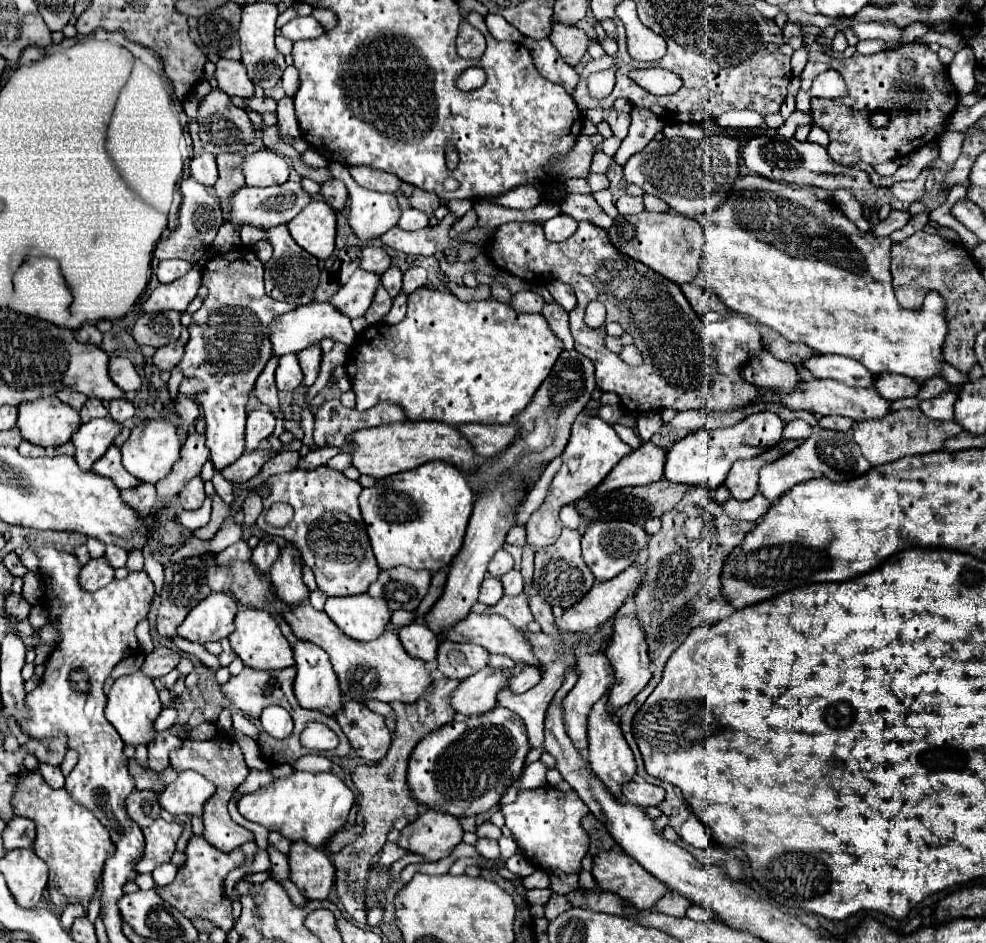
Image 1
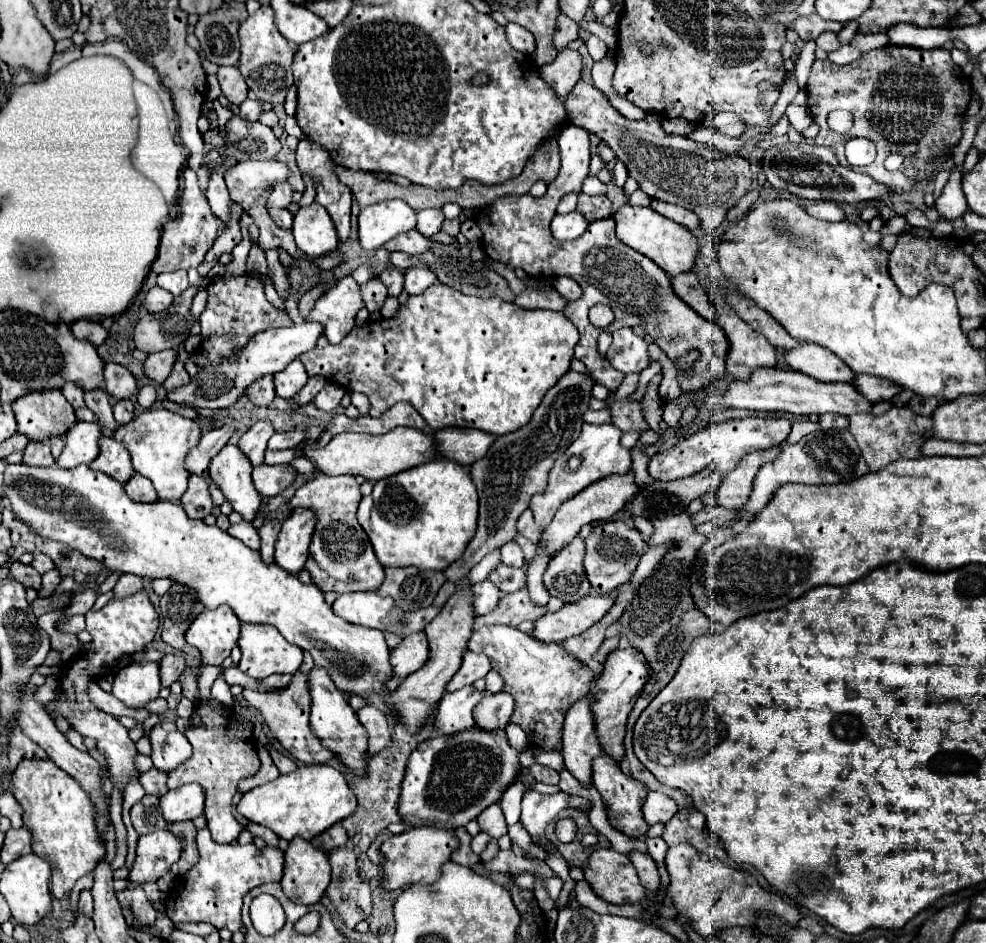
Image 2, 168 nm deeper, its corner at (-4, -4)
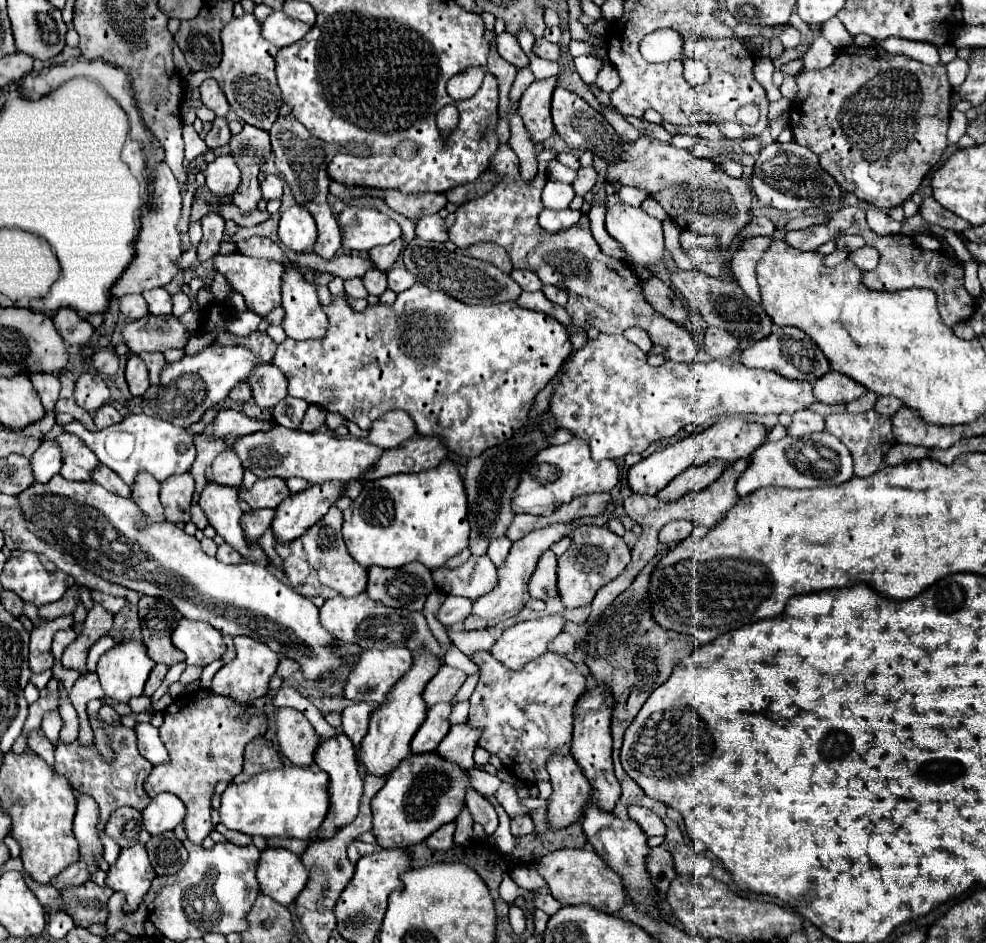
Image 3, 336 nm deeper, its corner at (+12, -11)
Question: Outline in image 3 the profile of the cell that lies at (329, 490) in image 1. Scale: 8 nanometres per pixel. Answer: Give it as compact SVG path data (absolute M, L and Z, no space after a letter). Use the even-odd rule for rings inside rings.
M336 504L328 510L328 514L318 520L308 532L300 536L300 542L290 542L288 546L276 544L276 552L282 558L284 572L292 584L292 588L306 596L322 596L322 598L332 598L332 596L356 596L366 590L368 584L368 574L366 568L362 568L348 552L342 540L342 512L336 508Z

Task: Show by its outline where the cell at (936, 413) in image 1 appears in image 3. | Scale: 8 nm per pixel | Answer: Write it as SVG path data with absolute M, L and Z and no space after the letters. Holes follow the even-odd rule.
M878 398L876 404L874 404L874 410L876 410L878 414L892 416L900 406L902 406L902 402L900 402L898 398Z

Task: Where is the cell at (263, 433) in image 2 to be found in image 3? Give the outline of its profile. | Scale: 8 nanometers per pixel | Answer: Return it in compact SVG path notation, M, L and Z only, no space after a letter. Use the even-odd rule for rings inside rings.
M226 448L222 454L218 454L214 458L212 466L210 466L210 478L212 478L212 482L222 484L222 486L240 488L242 474L244 474L244 468L240 464L240 458L230 448Z

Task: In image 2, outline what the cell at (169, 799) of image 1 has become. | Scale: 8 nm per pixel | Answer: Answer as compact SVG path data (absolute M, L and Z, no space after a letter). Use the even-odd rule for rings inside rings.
M198 783L170 789L160 797L160 807L168 823L200 817L204 813L204 789Z

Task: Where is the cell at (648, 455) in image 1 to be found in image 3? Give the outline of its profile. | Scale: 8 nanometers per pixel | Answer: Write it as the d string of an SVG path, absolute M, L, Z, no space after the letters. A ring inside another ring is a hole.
M552 524L552 526L546 526L546 528L540 528L540 530L534 530L530 534L526 534L524 538L516 540L510 548L510 554L508 558L504 560L502 568L498 566L498 584L492 592L480 596L478 600L474 600L474 606L472 606L472 614L464 620L464 630L482 630L482 628L490 628L498 622L504 622L512 616L516 616L526 600L528 600L528 580L532 576L532 572L536 570L536 562L538 562L538 556L548 550L554 542L558 542L560 538L564 538L566 534L570 532L570 524Z

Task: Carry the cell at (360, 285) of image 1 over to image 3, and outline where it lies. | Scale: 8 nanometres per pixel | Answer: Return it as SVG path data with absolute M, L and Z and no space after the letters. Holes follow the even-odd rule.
M284 260L284 276L282 276L282 308L284 308L284 320L282 328L288 338L292 340L308 340L308 338L322 338L328 328L328 318L322 310L322 304L316 296L314 284L304 282L300 268L292 260Z

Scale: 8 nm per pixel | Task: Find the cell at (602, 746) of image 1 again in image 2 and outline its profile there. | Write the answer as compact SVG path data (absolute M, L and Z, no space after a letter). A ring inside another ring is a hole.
M604 751L598 755L598 759L592 763L592 783L594 787L600 791L600 795L604 797L604 801L608 803L608 813L610 813L610 823L612 827L624 831L628 837L632 835L646 835L648 831L648 823L644 823L644 817L642 817L642 803L646 799L646 793L648 789L644 787L644 783L636 781L632 775L624 773L620 763L616 763L610 755L606 755Z

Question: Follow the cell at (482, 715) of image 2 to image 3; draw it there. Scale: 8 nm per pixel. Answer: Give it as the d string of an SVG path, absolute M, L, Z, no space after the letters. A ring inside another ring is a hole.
M468 724L452 726L450 732L440 742L440 746L436 748L436 754L448 758L450 762L456 762L462 770L470 770L474 766L472 754L478 744L478 738L480 738L480 730Z

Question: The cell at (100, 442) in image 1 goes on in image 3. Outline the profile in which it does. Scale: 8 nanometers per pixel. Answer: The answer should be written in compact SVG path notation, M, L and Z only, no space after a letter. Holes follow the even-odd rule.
M44 440L40 448L34 452L34 456L30 458L34 482L46 484L54 474L60 472L60 464L62 464L60 448L52 440Z

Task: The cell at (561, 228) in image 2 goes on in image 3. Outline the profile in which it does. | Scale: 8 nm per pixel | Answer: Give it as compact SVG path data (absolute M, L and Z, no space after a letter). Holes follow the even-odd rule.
M544 208L540 212L540 226L548 232L558 232L558 230L572 228L580 220L580 216L582 216L582 212L572 210L572 208L564 208L564 210Z

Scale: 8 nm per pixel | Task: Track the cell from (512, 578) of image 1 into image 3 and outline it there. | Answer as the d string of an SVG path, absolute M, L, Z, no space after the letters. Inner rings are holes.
M470 556L462 566L458 568L438 568L432 572L432 578L436 586L454 596L464 596L470 600L476 600L490 592L496 586L496 566L492 566L492 560L482 556Z

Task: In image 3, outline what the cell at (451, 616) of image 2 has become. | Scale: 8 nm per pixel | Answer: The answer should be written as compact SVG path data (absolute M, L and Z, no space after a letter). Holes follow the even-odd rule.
M416 652L412 670L392 688L386 702L378 706L378 710L370 718L368 734L364 736L360 748L356 750L358 762L362 764L366 774L374 776L388 776L408 754L410 754L410 740L420 728L426 718L426 702L422 700L422 690L440 668L438 658L430 652Z

